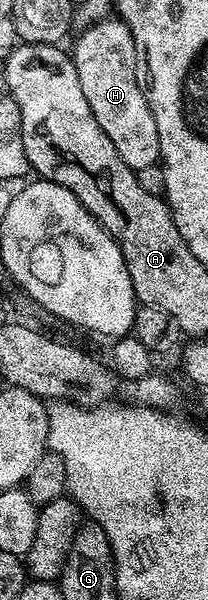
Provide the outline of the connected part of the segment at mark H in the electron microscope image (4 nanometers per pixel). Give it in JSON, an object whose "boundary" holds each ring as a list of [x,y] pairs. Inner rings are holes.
{"boundary":[[[112,16],[102,22],[96,22],[87,27],[84,34],[76,42],[74,61],[78,80],[82,84],[82,93],[85,94],[102,132],[110,136],[114,148],[118,148],[118,156],[131,170],[141,170],[157,165],[160,161],[160,145],[158,144],[158,124],[154,124],[154,112],[150,112],[150,104],[144,95],[141,75],[138,73],[136,61],[136,45],[132,39],[130,28],[119,17]]]}

